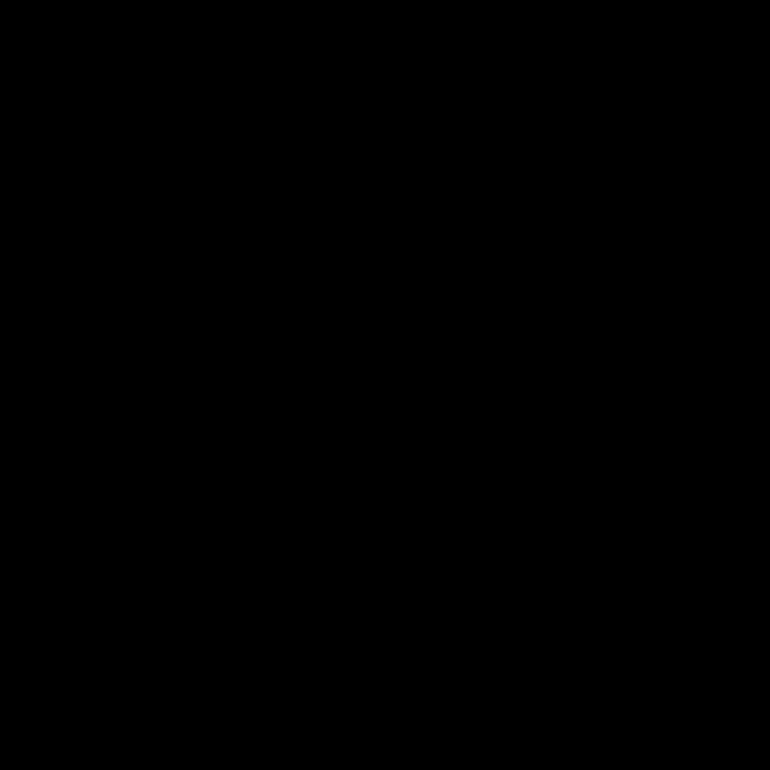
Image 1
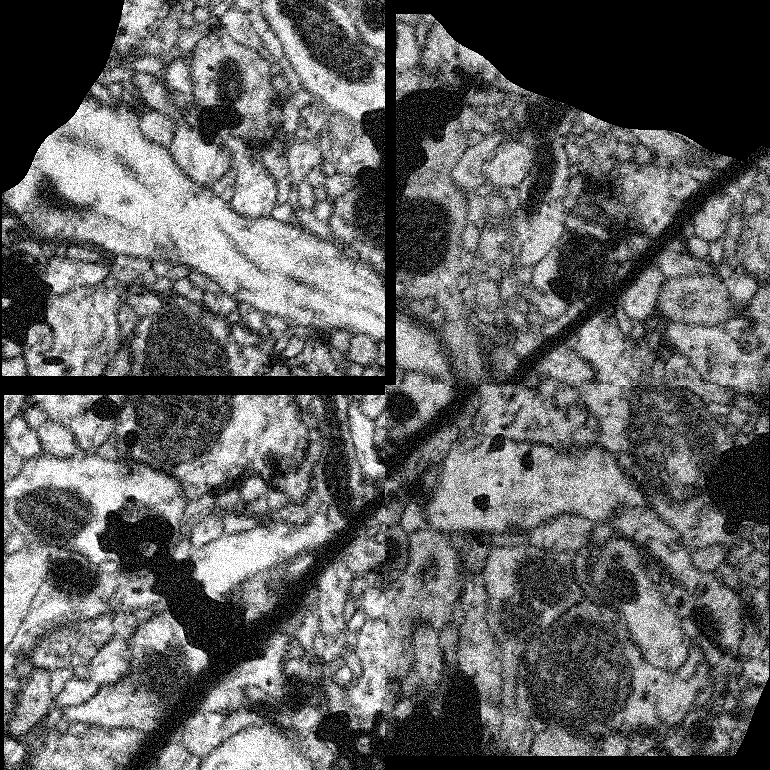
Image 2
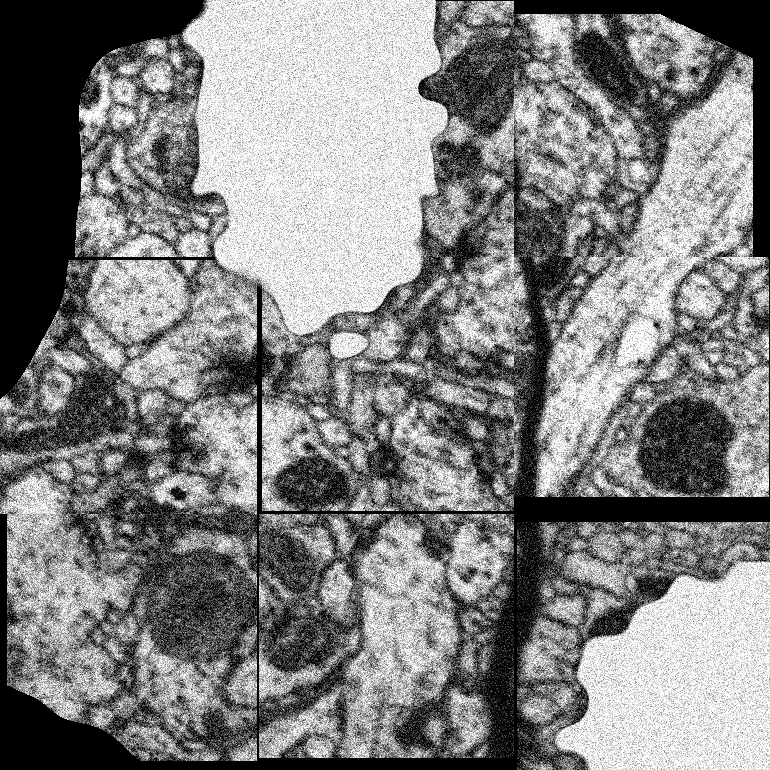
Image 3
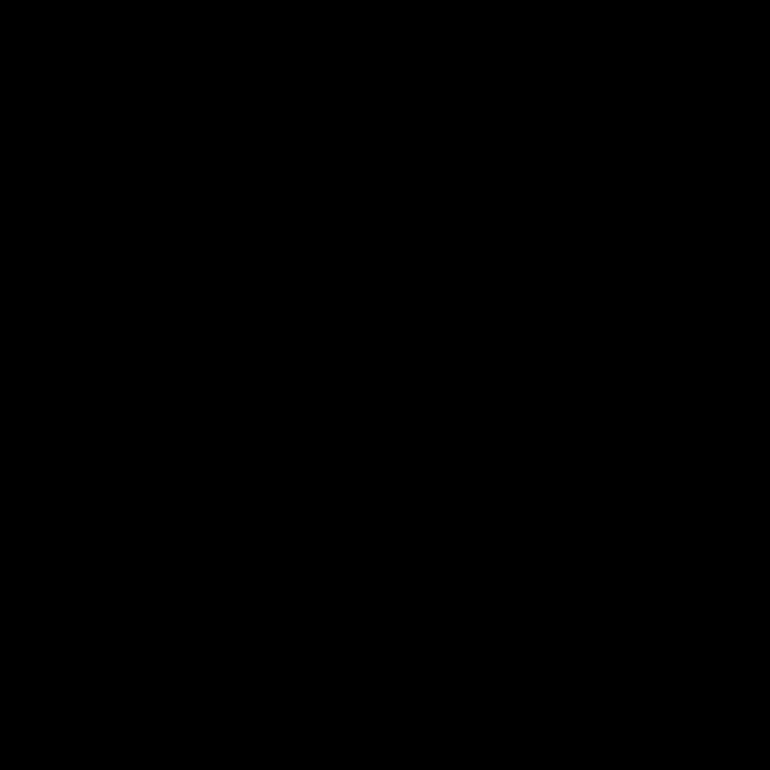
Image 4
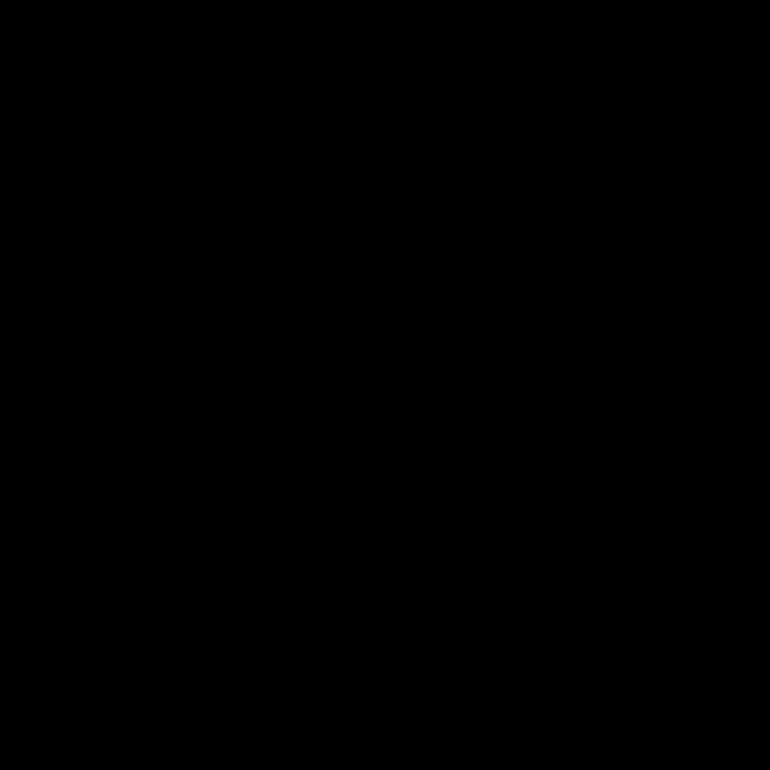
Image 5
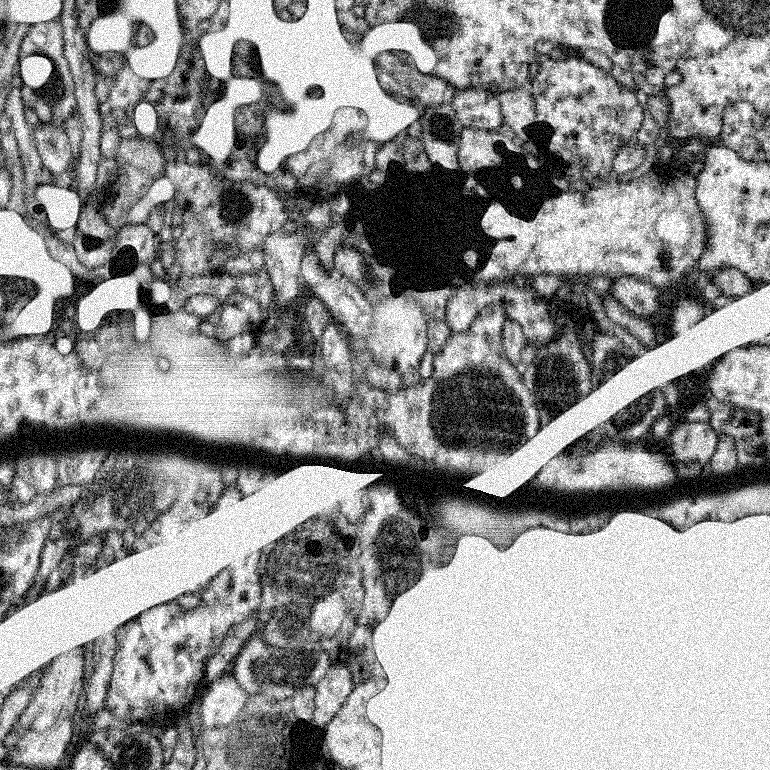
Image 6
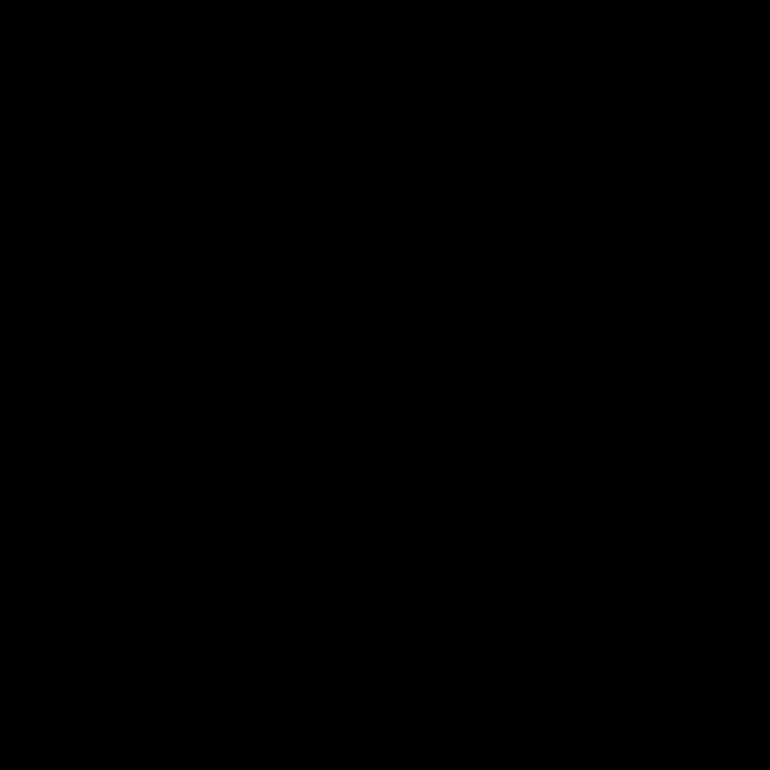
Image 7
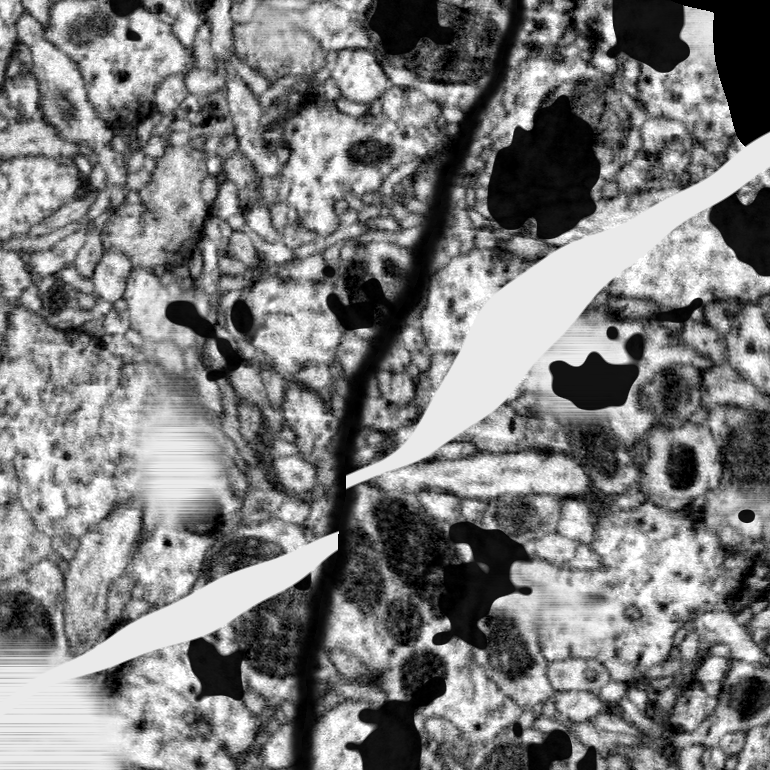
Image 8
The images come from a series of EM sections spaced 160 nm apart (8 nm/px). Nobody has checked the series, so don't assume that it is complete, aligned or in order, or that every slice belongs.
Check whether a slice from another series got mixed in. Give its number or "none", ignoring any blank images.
none

